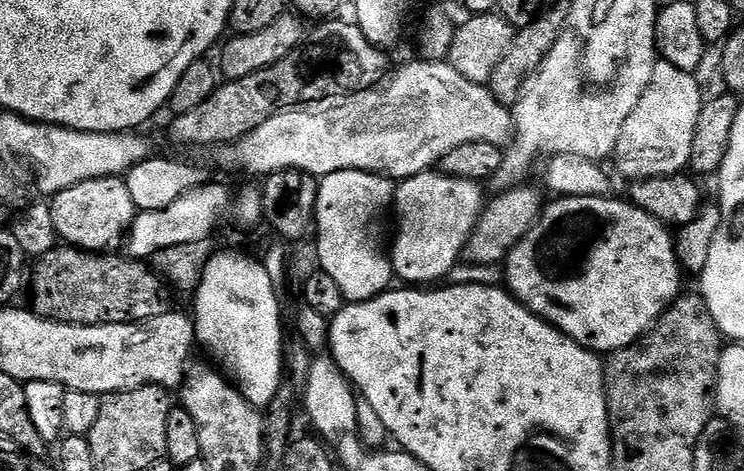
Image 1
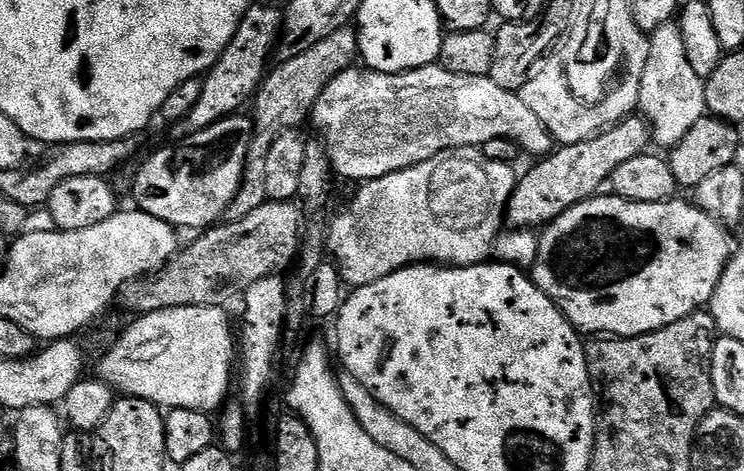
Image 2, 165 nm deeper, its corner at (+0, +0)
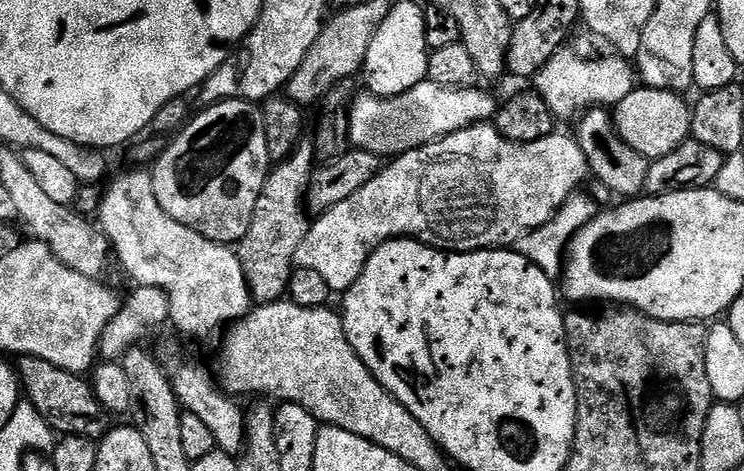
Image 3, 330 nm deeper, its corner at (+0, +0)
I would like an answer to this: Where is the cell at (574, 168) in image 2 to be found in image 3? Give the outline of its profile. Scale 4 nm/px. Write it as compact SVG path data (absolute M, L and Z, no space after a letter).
M637 86L632 89L630 94L626 94L626 98L622 98L620 104L615 105L614 111L612 112L612 123L616 125L616 133L621 136L626 142L626 146L634 146L634 150L638 150L638 154L645 156L649 162L654 160L661 160L666 158L666 154L674 154L674 150L678 150L678 146L682 146L692 134L692 108L690 104L684 101L685 97L679 92L670 92L668 90L658 90L657 88L645 88L643 86Z

